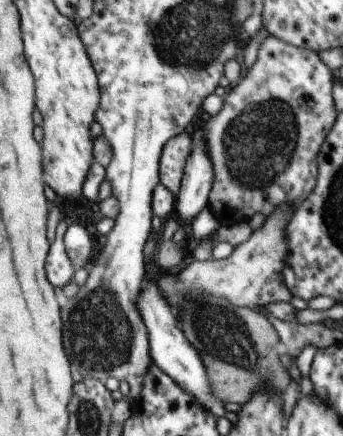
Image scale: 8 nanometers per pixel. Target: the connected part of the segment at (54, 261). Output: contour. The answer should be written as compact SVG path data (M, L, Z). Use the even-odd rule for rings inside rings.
M61 219L56 228L56 240L53 253L49 253L49 281L57 287L65 287L74 277L74 265L69 259L64 246L64 233L68 225Z

